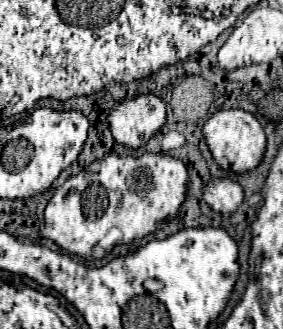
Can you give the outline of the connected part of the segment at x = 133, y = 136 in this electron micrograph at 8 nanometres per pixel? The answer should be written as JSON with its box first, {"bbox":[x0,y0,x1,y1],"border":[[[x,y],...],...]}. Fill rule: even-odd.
{"bbox":[108,94,166,148],"border":[[[154,94],[126,96],[108,114],[108,124],[114,140],[122,146],[138,148],[162,128],[166,106]]]}

